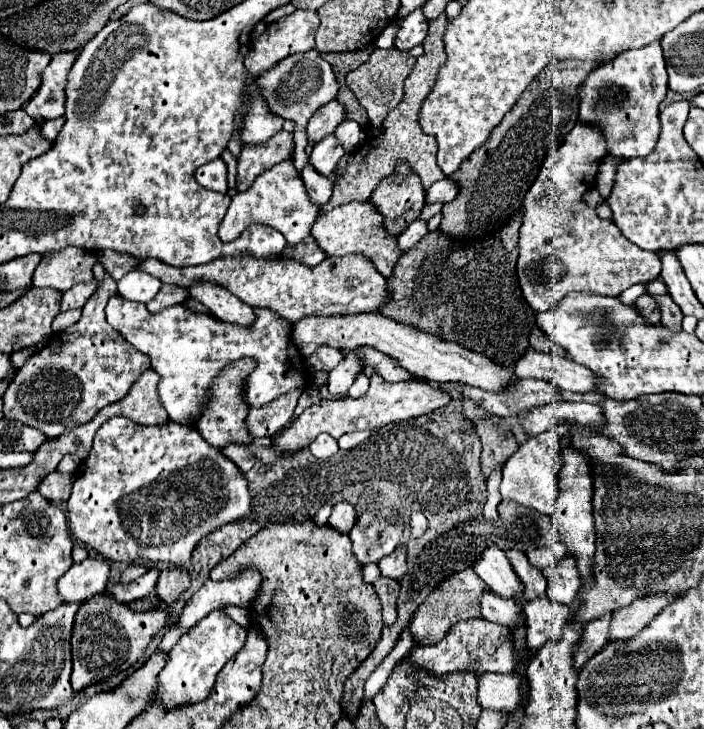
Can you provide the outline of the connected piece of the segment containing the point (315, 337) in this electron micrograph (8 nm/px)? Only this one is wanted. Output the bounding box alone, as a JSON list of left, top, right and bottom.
[293,312,515,390]

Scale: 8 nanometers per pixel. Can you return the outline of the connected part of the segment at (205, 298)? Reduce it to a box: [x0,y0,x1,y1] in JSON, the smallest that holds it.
[187,282,255,326]

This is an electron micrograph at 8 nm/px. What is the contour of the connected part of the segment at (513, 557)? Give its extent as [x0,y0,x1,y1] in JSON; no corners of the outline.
[507,550,547,602]

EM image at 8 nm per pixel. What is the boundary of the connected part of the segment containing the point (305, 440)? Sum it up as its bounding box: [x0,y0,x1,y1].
[273,374,451,452]

